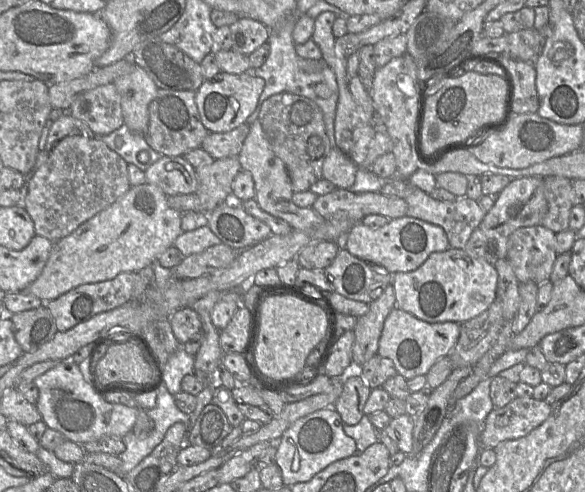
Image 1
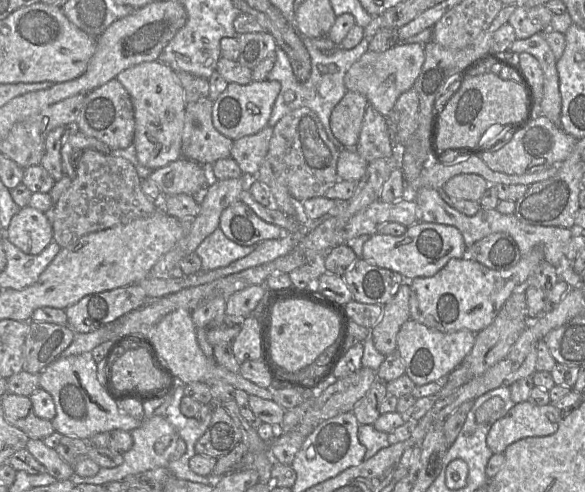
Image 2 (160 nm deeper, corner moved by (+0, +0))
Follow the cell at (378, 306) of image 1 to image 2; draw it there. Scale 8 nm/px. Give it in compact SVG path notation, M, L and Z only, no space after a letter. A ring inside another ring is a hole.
M408 281L401 285L396 295L383 306L379 322L370 330L375 348L387 356L396 352L397 335L401 326L409 319L410 287Z

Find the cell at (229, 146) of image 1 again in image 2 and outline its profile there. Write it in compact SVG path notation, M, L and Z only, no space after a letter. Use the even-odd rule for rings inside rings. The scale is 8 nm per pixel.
M266 126L259 132L233 140L231 158L247 178L255 178L261 163L266 159L273 127Z

